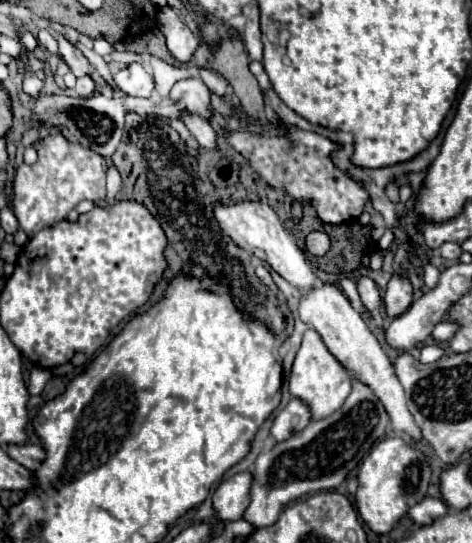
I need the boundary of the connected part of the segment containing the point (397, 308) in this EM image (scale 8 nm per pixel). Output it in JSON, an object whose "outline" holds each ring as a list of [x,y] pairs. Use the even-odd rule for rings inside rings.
{"outline":[[[394,275],[392,281],[388,283],[388,289],[384,293],[384,309],[388,317],[398,317],[402,315],[408,307],[412,305],[412,285],[406,277]]]}

